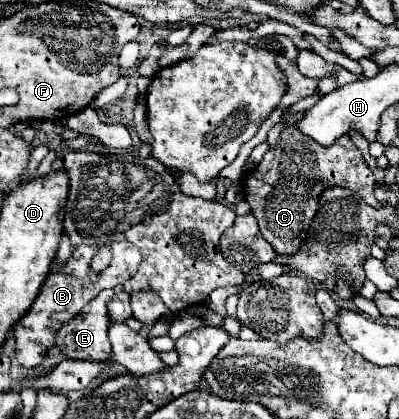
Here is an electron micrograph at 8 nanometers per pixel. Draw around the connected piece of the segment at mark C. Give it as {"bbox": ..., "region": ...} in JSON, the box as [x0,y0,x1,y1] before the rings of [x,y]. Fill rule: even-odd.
{"bbox":[242,121,382,253],"region":[[[298,121],[286,125],[276,147],[264,153],[254,171],[242,183],[244,199],[250,203],[250,213],[258,219],[262,237],[278,253],[294,253],[302,245],[304,233],[310,227],[318,209],[318,197],[328,187],[348,187],[356,191],[370,207],[380,209],[382,203],[374,197],[374,175],[366,165],[362,153],[348,135],[336,139],[334,145],[324,147],[298,129]]]}

